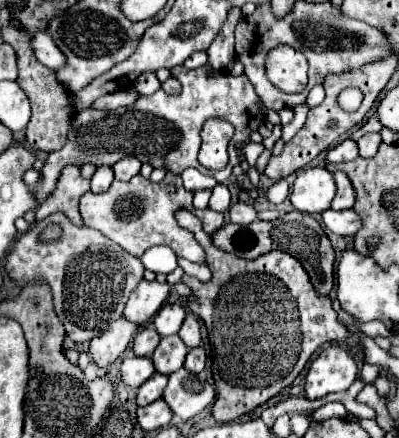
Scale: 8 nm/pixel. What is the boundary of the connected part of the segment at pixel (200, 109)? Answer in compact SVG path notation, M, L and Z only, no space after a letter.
M208 64L196 70L186 70L184 66L174 68L174 76L182 84L182 92L178 96L166 94L162 88L154 92L152 96L140 96L134 106L114 110L114 112L100 112L100 110L84 110L82 114L76 114L70 122L68 142L60 148L48 154L48 160L44 162L40 170L38 184L30 186L32 194L36 196L36 202L42 202L42 198L48 198L56 182L66 166L82 166L82 164L94 164L112 166L114 162L134 156L140 162L150 162L154 168L166 166L174 174L182 174L188 166L198 168L204 172L206 168L198 162L198 148L200 148L200 128L208 118L222 118L228 120L236 128L236 136L233 136L229 144L229 162L212 176L218 183L228 183L232 177L233 168L240 163L236 146L240 142L246 142L250 136L250 108L258 104L258 96L254 92L254 86L250 80L242 76L228 76L222 72L214 72L214 78L208 76L208 70L212 70Z

